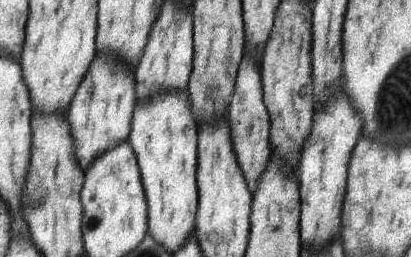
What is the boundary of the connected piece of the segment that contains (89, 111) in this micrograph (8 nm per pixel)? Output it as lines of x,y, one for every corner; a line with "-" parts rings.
110,53
98,54
72,100
67,118
75,140
76,159
84,175
97,157
129,140
138,102
134,74
135,71
120,57

